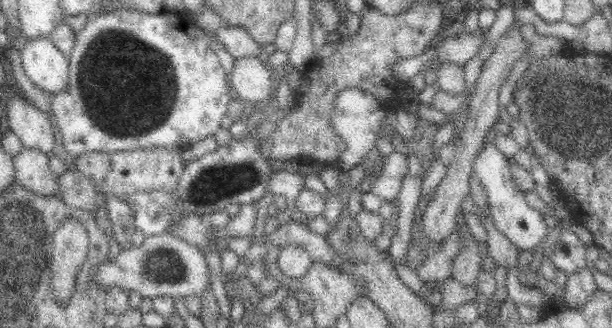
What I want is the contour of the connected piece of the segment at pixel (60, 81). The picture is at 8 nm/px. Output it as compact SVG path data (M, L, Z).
M50 35L27 39L20 56L27 77L44 92L54 94L67 85L70 56L59 50Z

